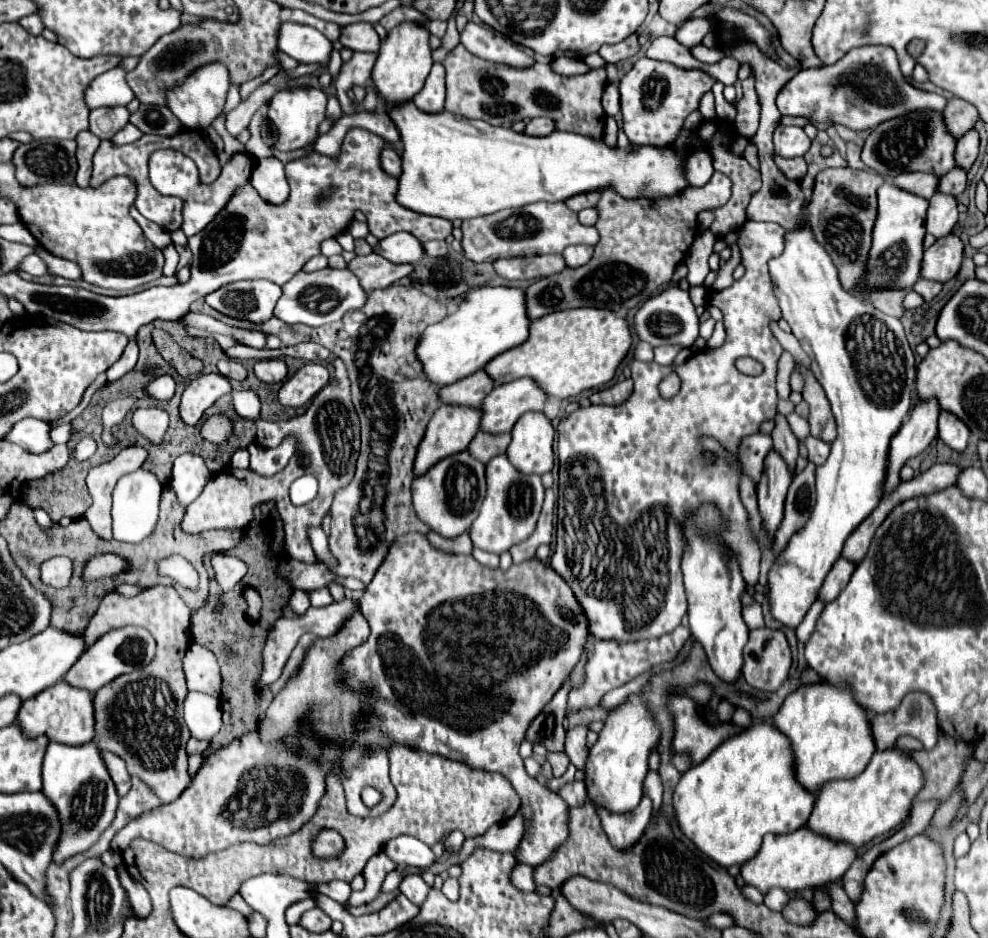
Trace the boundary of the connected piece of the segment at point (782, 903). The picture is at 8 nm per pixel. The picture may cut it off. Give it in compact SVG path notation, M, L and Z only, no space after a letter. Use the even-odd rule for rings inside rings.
M772 889L766 897L764 897L764 905L772 911L782 911L786 907L786 901L790 901L790 895L782 889Z

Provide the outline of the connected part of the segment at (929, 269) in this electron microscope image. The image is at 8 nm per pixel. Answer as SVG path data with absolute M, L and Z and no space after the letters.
M946 235L938 239L930 249L924 251L922 261L922 279L946 283L956 277L962 263L962 241L956 235Z

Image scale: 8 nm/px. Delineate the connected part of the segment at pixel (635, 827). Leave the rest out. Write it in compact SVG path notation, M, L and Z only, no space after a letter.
M642 801L634 811L622 815L622 817L620 815L614 817L614 813L606 813L606 809L600 809L600 807L596 809L602 819L602 827L614 849L626 851L638 843L638 837L642 837L646 825L648 825L650 807L652 807L650 801Z

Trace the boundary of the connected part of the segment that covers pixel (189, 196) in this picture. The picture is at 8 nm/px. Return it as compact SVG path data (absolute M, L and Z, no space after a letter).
M156 151L150 157L150 181L152 185L162 193L162 195L176 195L184 201L184 223L182 223L182 231L186 233L186 237L192 237L196 233L200 233L218 213L218 209L222 209L230 195L234 193L236 187L244 185L246 181L250 181L250 173L252 173L252 155L248 153L238 153L234 155L224 167L220 177L210 183L210 185L202 185L200 177L198 177L198 169L194 167L194 161L190 157L186 157L180 151Z

